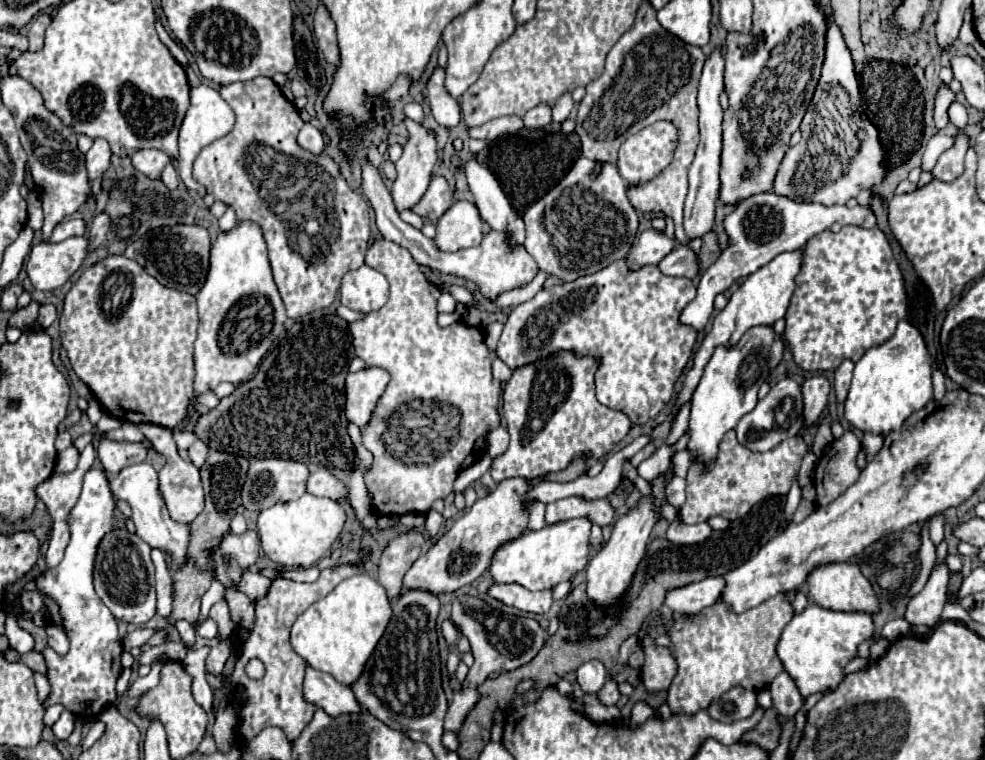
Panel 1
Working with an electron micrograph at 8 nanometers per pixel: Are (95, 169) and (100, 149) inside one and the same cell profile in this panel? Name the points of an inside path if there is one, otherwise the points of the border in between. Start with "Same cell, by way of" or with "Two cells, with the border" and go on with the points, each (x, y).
Same cell, by way of (102, 159)

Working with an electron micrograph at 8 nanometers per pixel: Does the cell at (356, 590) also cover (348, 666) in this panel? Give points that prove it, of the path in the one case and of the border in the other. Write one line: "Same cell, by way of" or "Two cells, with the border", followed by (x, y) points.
Same cell, by way of (349, 637)

